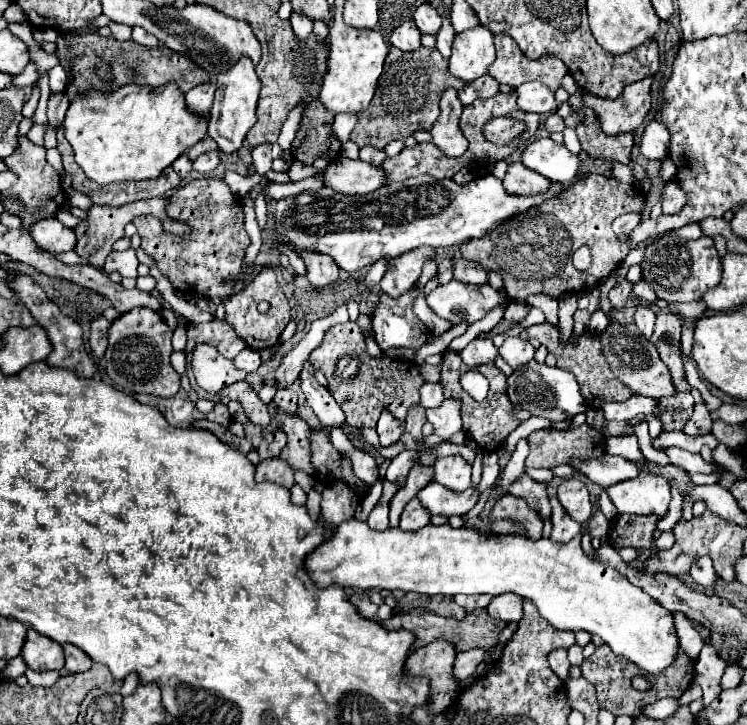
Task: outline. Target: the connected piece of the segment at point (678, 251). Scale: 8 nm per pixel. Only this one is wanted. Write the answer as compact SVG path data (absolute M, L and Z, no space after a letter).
M701 236L699 240L661 238L645 248L641 268L643 280L651 286L657 298L665 302L701 300L703 292L715 288L721 280L721 258L713 246L713 238L707 236Z

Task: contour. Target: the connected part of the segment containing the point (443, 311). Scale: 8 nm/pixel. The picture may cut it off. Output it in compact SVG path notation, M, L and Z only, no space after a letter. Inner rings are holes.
M451 280L449 284L437 286L429 296L427 304L435 314L449 320L453 326L467 322L473 324L487 316L489 310L495 306L507 304L507 294L495 290L493 286L477 286L477 284L463 284Z

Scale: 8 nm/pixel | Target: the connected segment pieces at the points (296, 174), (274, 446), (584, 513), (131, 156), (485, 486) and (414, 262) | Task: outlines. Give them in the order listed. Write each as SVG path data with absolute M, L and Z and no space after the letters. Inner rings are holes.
M294 160L288 173L292 181L300 181L304 178L312 177L317 170L312 166L305 166L297 160Z
M277 430L277 432L275 432L275 440L273 440L271 444L269 444L269 442L261 442L261 444L259 444L259 448L257 448L259 458L261 458L261 460L265 460L265 458L277 458L279 452L285 448L285 444L287 444L285 434L283 434L281 430Z
M563 480L557 490L557 500L567 510L567 514L579 524L585 524L593 514L589 492L581 480Z
M175 82L159 88L127 84L113 92L95 88L79 92L73 96L61 126L73 146L75 162L101 186L157 178L207 132L207 120L187 112L183 92Z
M485 452L485 458L483 458L483 460L485 460L483 478L481 478L479 486L477 486L479 496L481 496L485 490L489 490L489 488L495 484L497 476L499 476L499 456L497 456L497 452Z
M417 248L411 250L409 254L401 254L397 258L393 258L389 262L389 268L383 276L383 280L379 282L381 290L385 294L389 294L391 298L399 298L401 294L409 292L413 288L413 284L417 282L423 262L427 260L427 256L433 254L433 248Z

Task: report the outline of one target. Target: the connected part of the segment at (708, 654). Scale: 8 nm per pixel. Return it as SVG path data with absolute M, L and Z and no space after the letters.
M711 640L703 644L703 650L699 654L699 660L695 662L695 682L703 688L703 704L709 706L713 698L721 694L721 676L725 672L727 664L723 658L717 656L717 650L713 648Z

